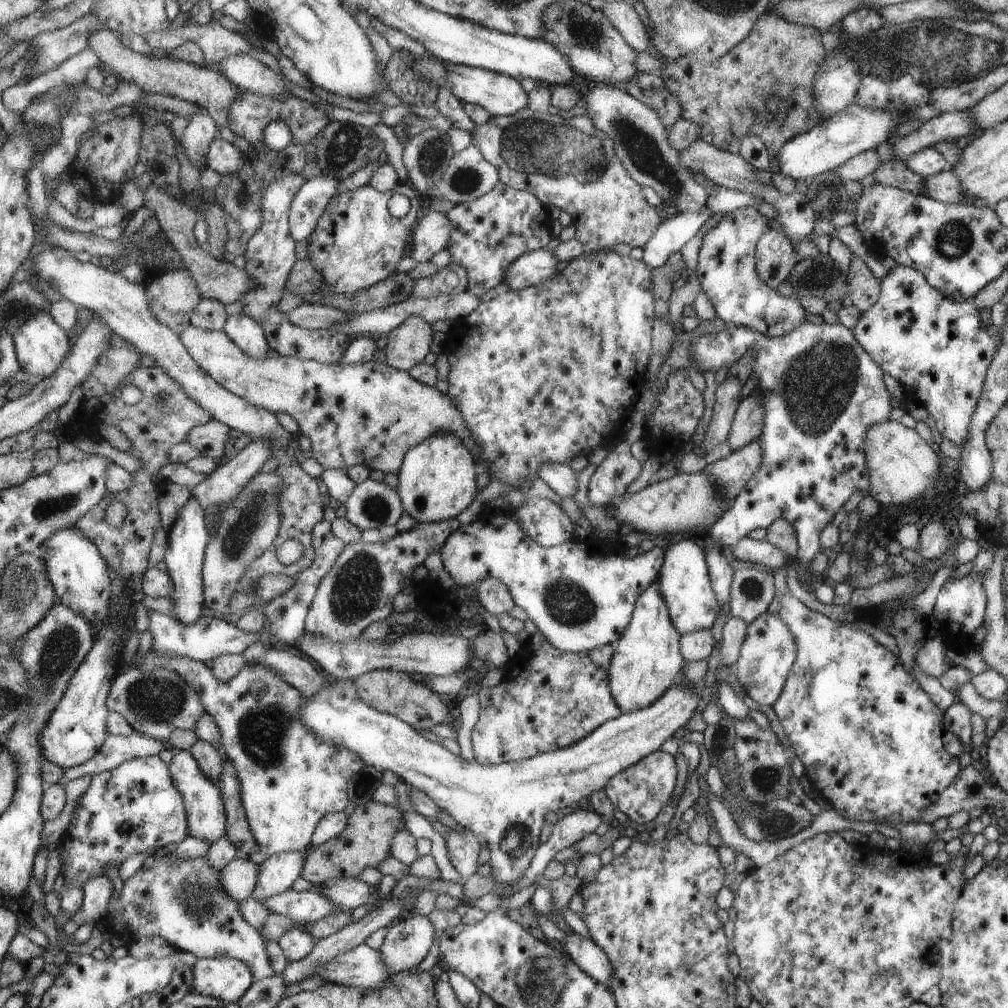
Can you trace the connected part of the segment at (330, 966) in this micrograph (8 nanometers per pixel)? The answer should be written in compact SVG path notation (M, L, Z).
M363 943L324 964L316 975L333 984L377 990L392 973L379 950L372 950Z

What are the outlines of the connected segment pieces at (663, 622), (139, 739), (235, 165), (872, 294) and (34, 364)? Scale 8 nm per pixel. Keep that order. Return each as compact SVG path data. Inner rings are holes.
M657 577L656 581L640 594L634 617L623 637L617 642L608 668L612 695L624 713L647 708L652 702L659 701L674 684L676 674L682 670L682 662L685 662L685 659L682 658L683 654L680 654L680 634L675 624L672 624L673 621Z
M137 731L128 737L110 734L100 753L82 766L68 769L61 784L68 785L69 782L82 778L82 776L90 775L93 778L119 768L128 760L159 755L165 749L169 749L166 742L154 740Z
M218 136L212 142L207 154L207 166L217 173L233 174L243 166L243 153L230 142L225 142Z
M856 255L847 273L847 282L852 305L855 305L860 312L869 310L880 299L881 280L876 278L862 258Z
M50 311L40 312L38 318L32 318L32 322L26 324L24 330L20 330L15 336L16 347L23 364L23 369L34 376L43 378L52 377L67 361L71 353L70 334L56 320Z

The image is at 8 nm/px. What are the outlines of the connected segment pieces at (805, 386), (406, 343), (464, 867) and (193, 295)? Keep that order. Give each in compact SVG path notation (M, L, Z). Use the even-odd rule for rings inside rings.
M804 322L804 324L798 324L792 332L784 334L784 336L767 336L762 332L747 328L741 325L734 325L733 323L727 323L722 330L717 333L704 334L696 343L691 346L690 357L693 354L693 361L697 366L703 368L703 374L706 374L711 369L715 369L715 372L723 367L731 367L735 362L738 362L748 350L752 350L755 353L754 364L752 366L752 373L757 378L757 384L755 385L755 391L758 392L758 402L764 410L764 425L762 427L762 433L760 434L760 446L762 446L762 462L758 466L758 470L752 474L751 478L748 478L746 486L742 488L742 491L738 494L738 497L732 502L730 510L721 517L719 521L708 530L708 536L714 542L718 542L722 547L728 547L730 545L736 545L736 542L747 537L752 530L756 529L768 529L778 518L784 518L786 522L790 522L792 527L796 530L798 540L798 556L795 562L799 565L798 576L801 582L801 586L806 590L811 591L809 584L810 566L815 561L816 554L822 549L822 544L819 542L820 534L823 533L824 528L832 523L832 520L839 513L840 508L850 500L850 496L854 492L864 492L868 495L871 486L871 468L869 467L867 458L867 434L871 429L874 429L880 422L888 422L890 420L890 410L894 408L890 406L890 394L884 386L884 378L882 378L882 368L878 368L878 363L871 358L866 350L860 345L858 339L856 339L855 332L843 326L841 323L828 324L822 322L821 324L812 324L812 322Z
M420 316L410 317L396 329L392 330L387 337L389 341L383 350L383 362L396 370L410 371L416 367L416 364L423 363L425 360L424 356L430 352L432 328L430 328L430 324L428 324L426 319L420 318Z
M448 828L445 840L452 866L460 876L465 880L474 875L479 867L479 837L467 829L466 832L458 832L458 830Z
M187 269L162 272L146 283L146 294L156 319L180 335L191 326L190 314L201 300L198 286Z

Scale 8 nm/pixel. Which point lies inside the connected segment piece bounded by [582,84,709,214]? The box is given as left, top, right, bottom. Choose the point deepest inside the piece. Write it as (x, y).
(640, 140)

